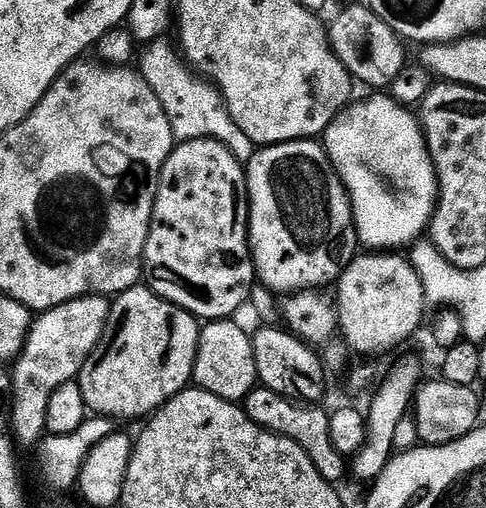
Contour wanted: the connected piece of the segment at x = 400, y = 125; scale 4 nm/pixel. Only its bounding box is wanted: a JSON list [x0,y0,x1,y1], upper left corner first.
[321,94,441,252]

